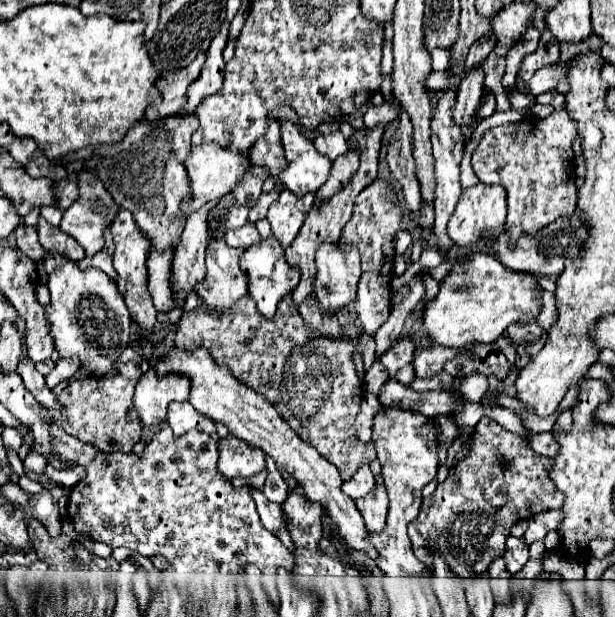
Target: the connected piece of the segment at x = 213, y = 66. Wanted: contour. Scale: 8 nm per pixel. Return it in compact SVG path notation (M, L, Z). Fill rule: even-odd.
M224 24L222 30L214 36L214 40L206 52L206 64L204 64L198 80L192 82L192 86L188 88L188 94L186 94L188 102L186 102L186 108L182 114L192 114L206 96L212 96L220 90L222 76L224 76L222 50L226 46L226 40L228 40L228 24ZM198 92L208 92L208 94L198 94Z

